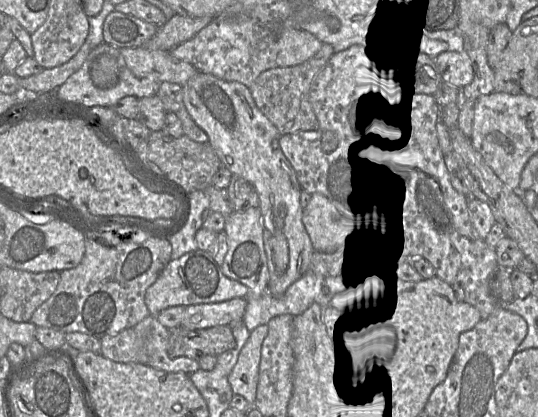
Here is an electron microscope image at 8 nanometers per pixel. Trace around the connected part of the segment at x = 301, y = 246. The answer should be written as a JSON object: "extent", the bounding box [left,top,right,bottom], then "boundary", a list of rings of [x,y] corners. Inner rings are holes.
{"extent":[182,72,314,297],"boundary":[[[198,72],[182,86],[184,105],[196,122],[209,138],[209,144],[221,160],[223,166],[227,167],[232,174],[238,175],[249,182],[256,190],[259,197],[259,209],[263,216],[263,238],[264,247],[268,261],[270,280],[268,291],[275,297],[285,294],[291,284],[300,279],[309,271],[311,257],[314,253],[310,237],[302,221],[303,208],[300,203],[302,188],[297,180],[295,170],[279,147],[281,137],[277,128],[256,106],[251,92],[247,86],[237,81],[225,81],[214,75]],[[283,218],[283,232],[289,246],[289,263],[285,271],[281,271],[277,260],[274,258],[271,239],[277,220]]]}

